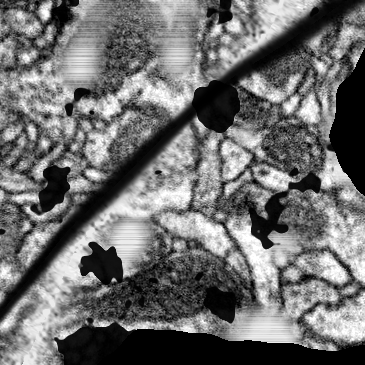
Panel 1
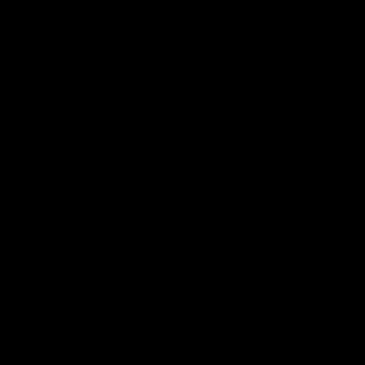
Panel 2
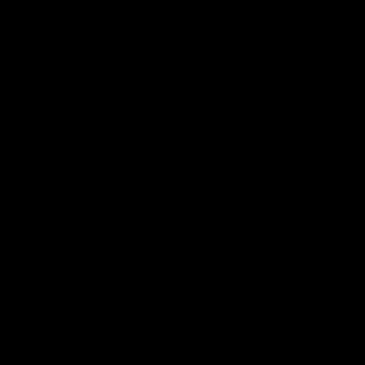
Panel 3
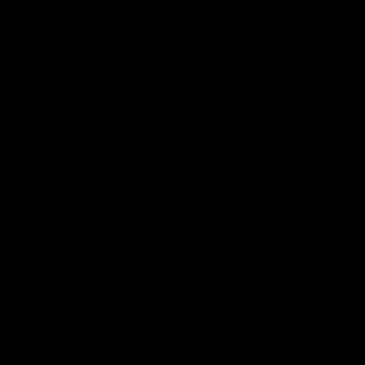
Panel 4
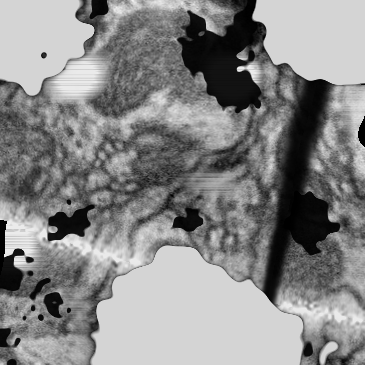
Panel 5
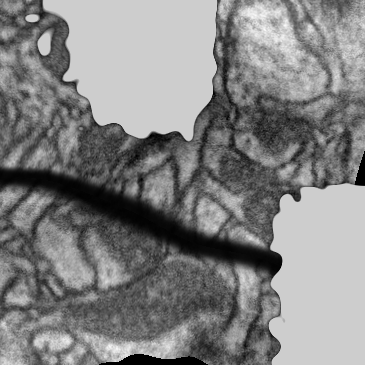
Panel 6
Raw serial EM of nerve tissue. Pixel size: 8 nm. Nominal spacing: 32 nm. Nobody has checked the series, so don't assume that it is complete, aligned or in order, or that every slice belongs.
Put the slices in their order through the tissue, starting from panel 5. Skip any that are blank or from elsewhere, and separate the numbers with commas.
5, 6, 1

